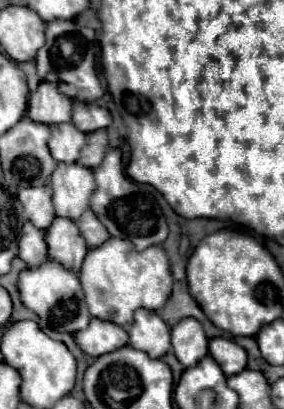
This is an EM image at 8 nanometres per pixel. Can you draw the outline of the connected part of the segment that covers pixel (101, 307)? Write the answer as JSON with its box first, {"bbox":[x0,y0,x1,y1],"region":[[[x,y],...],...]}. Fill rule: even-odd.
{"bbox":[80,237,172,327],"region":[[[110,237],[104,245],[90,249],[84,265],[80,269],[80,283],[84,292],[84,302],[88,305],[92,317],[112,321],[120,327],[132,325],[134,311],[138,307],[158,311],[164,307],[166,299],[172,293],[172,273],[170,263],[158,249],[158,267],[138,267],[140,253],[128,243],[128,239]]]}

